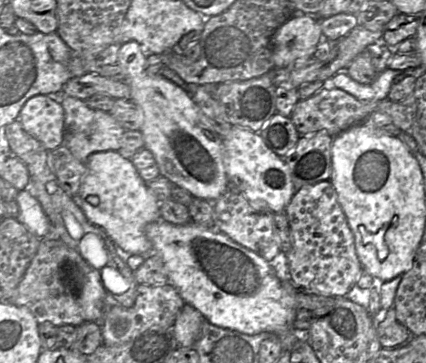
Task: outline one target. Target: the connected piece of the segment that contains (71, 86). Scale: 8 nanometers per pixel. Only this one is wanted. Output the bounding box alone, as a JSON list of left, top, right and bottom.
[59,73,130,100]

